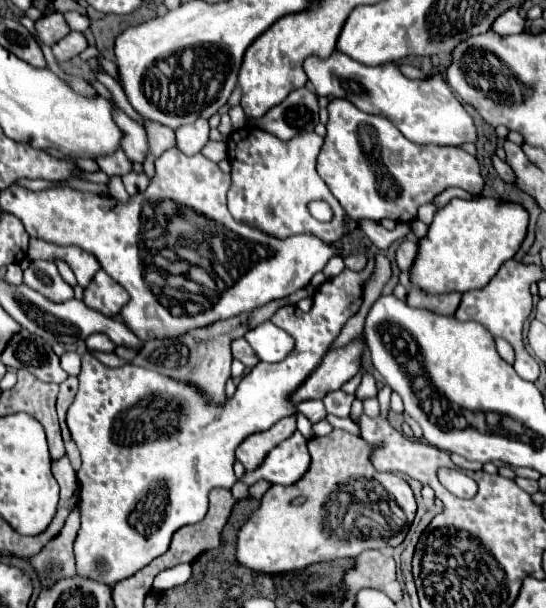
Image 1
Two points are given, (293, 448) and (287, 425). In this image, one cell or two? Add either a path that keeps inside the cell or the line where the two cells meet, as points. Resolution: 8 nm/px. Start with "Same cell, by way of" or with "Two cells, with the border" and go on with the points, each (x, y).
Two cells, with the border (246, 471), (257, 470), (263, 464), (267, 454), (281, 442), (288, 440), (296, 431)

